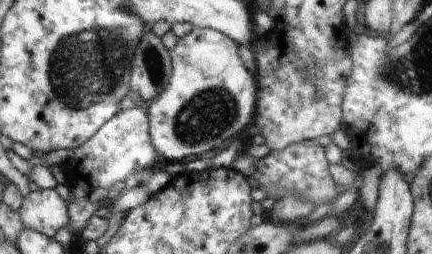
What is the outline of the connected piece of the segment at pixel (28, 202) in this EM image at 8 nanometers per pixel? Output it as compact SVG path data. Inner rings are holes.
M39 188L23 197L18 214L25 228L50 238L71 222L71 216L67 215L67 203L61 201L61 196L53 188Z

